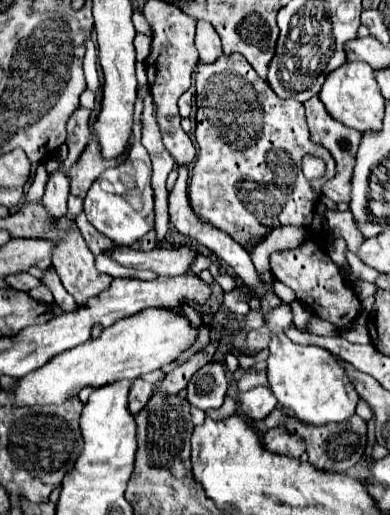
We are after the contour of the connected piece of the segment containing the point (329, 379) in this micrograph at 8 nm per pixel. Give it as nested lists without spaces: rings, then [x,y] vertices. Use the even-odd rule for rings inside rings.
[[[283,302],[263,316],[265,324],[271,326],[271,342],[269,342],[269,384],[271,392],[279,400],[281,406],[291,408],[299,420],[309,424],[327,424],[327,422],[345,422],[355,414],[359,404],[359,394],[345,374],[343,366],[331,356],[327,350],[319,346],[299,346],[285,336],[285,330],[293,324],[291,308]]]

